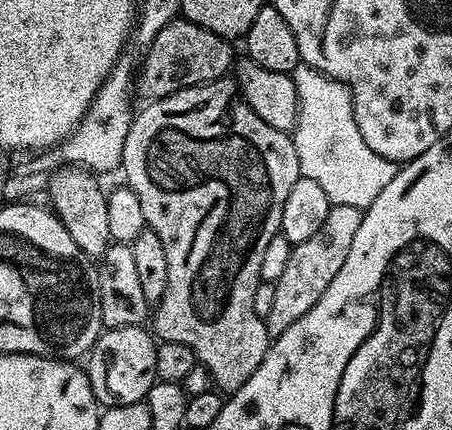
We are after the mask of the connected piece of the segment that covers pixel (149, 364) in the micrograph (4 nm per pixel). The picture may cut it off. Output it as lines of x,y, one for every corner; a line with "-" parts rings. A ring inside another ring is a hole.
145,326
103,330
93,347
90,348
88,358
84,363
85,373
92,385
92,393
103,408
132,405
145,400
146,394
158,379
156,373
157,348
158,343
155,336

